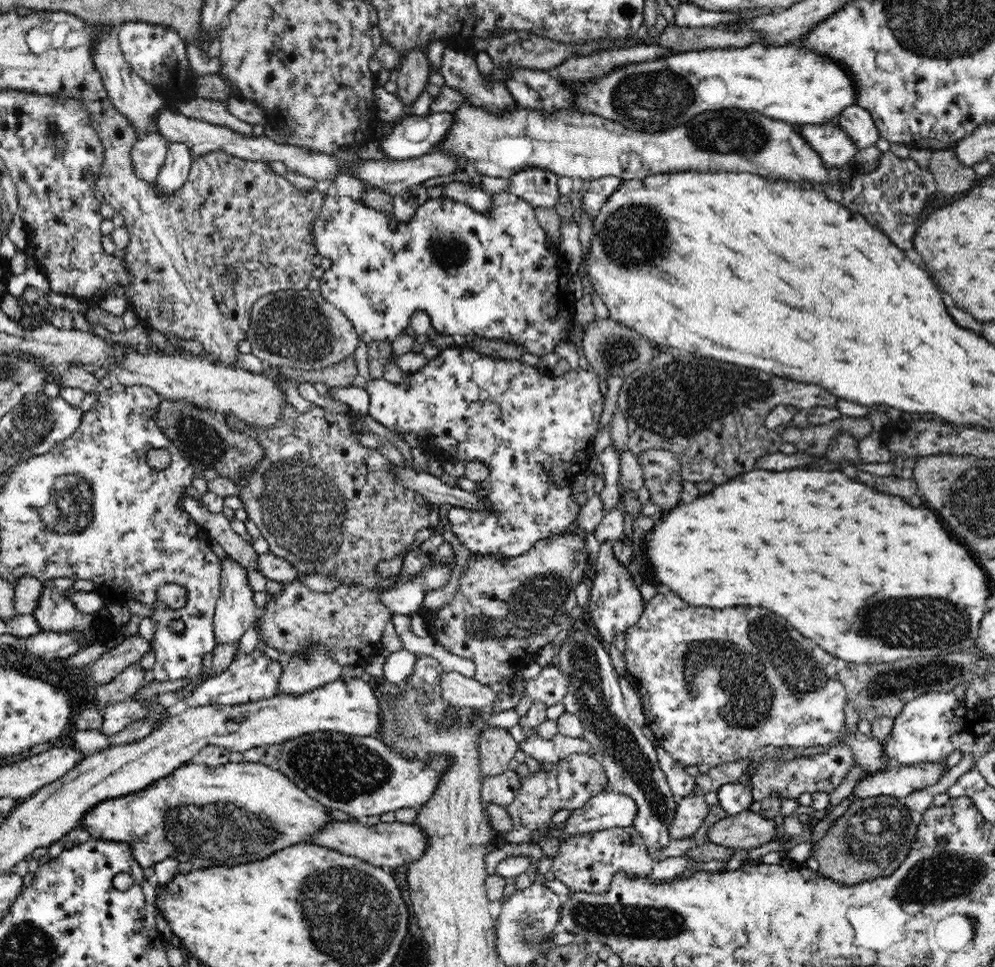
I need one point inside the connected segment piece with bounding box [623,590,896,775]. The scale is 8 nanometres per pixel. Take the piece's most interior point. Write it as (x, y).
(717, 686)

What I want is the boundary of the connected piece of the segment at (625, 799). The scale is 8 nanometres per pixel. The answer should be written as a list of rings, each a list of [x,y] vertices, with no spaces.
[[[606,790],[570,815],[564,828],[558,833],[560,841],[569,835],[592,832],[598,829],[626,828],[633,826],[638,807],[631,796]]]

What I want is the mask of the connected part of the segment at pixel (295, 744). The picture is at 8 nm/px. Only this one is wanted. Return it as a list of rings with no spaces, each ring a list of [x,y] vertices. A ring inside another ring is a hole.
[[[314,731],[281,743],[277,767],[320,804],[362,820],[398,808],[416,808],[428,803],[442,782],[442,776],[456,762],[454,755],[446,752],[425,757],[408,756],[382,742],[372,736]]]

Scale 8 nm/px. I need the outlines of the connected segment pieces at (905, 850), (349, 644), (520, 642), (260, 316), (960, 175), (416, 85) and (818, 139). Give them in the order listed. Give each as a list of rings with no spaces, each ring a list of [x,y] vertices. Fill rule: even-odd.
[[[882,795],[855,800],[819,841],[813,854],[819,863],[817,871],[842,885],[854,885],[880,876],[890,876],[908,857],[916,832],[916,822],[912,821],[910,810],[902,804],[902,800]]]
[[[294,581],[284,583],[284,590],[272,598],[264,608],[258,610],[258,635],[259,646],[262,644],[274,648],[280,653],[308,652],[312,646],[324,646],[332,655],[332,659],[338,661],[343,667],[346,665],[358,665],[364,663],[371,656],[379,652],[381,639],[386,623],[391,620],[391,611],[383,606],[377,589],[366,589],[362,585],[342,585],[336,588],[332,594],[321,594],[308,589],[301,582]]]
[[[572,529],[562,535],[539,540],[530,551],[520,556],[500,560],[480,553],[476,557],[474,555],[465,564],[460,580],[462,586],[454,600],[444,610],[424,614],[430,638],[442,640],[442,647],[449,653],[472,660],[476,665],[473,678],[482,684],[496,684],[506,677],[515,680],[518,667],[534,660],[540,648],[554,643],[568,624],[571,611],[578,606],[575,589],[587,576],[588,553],[584,543],[584,537]]]
[[[308,288],[271,292],[257,299],[252,305],[251,323],[246,339],[251,343],[251,353],[261,361],[306,371],[322,370],[346,360],[348,356],[354,354],[354,350],[360,342],[351,320],[338,307],[334,307],[333,304],[326,301],[319,289],[310,291]]]
[[[951,148],[931,151],[929,172],[935,178],[937,191],[944,195],[958,194],[970,190],[979,183],[979,178],[972,168],[964,167],[955,151]]]
[[[412,50],[408,56],[402,56],[401,63],[397,66],[392,80],[397,84],[397,96],[405,106],[414,104],[428,86],[428,73],[431,69],[431,64],[424,52]]]
[[[834,123],[806,124],[797,126],[797,128],[803,130],[803,136],[810,141],[810,145],[820,154],[827,166],[846,166],[859,152],[858,144],[855,144],[847,130],[840,129],[840,126]]]

